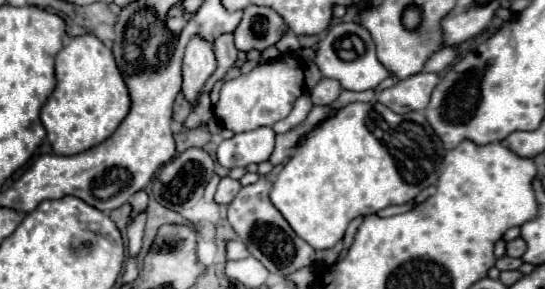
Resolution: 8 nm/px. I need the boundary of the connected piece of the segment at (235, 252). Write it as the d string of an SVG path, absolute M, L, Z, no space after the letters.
M231 241L227 245L227 257L229 259L245 259L245 257L249 257L249 251L247 251L247 247L243 247L243 243Z

